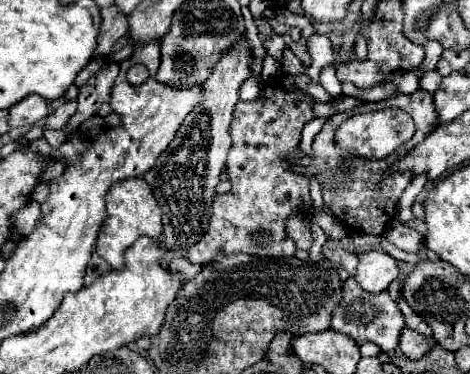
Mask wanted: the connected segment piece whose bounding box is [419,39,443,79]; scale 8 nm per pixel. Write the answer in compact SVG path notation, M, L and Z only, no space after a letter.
M429 39L429 41L423 45L423 49L425 49L425 59L423 59L423 63L421 63L419 79L421 79L421 77L427 73L427 71L435 71L435 65L437 65L437 61L439 61L441 53L443 53L441 43L431 41L431 39Z

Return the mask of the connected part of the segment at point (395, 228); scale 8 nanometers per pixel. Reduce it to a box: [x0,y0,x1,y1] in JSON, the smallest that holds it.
[385,221,423,253]

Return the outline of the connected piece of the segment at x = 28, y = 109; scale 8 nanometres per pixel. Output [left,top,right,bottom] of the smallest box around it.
[9,97,47,127]

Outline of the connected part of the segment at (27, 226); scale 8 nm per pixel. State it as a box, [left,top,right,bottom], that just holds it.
[11,201,41,236]

